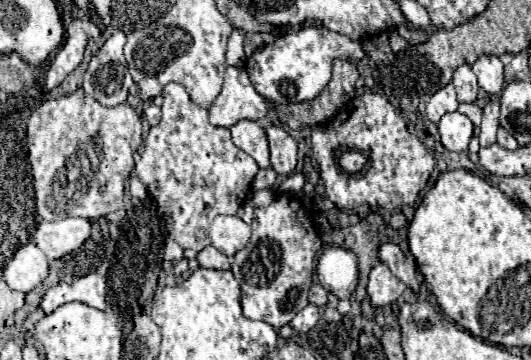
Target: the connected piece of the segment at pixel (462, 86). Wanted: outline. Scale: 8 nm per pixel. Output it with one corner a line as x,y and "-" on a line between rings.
468,64
460,66
454,72
452,84
454,84
456,92
458,92
458,100
460,102
474,102
476,100
476,96
478,96
478,82
476,82
476,74
472,72
472,68

